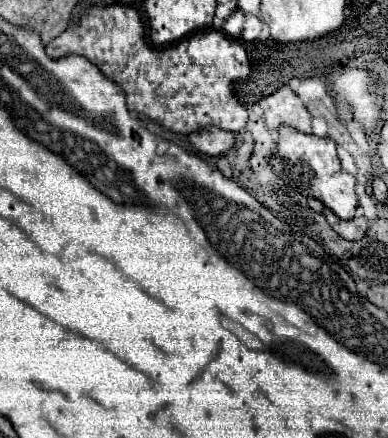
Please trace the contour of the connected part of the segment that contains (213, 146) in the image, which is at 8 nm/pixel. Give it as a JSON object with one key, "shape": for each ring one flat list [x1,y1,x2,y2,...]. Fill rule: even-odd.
{"shape":[[205,127,201,131,191,133,189,141,197,151,217,157,217,155,227,153,227,149,231,149,231,145,235,145,235,135,229,131,223,131,219,127]]}

